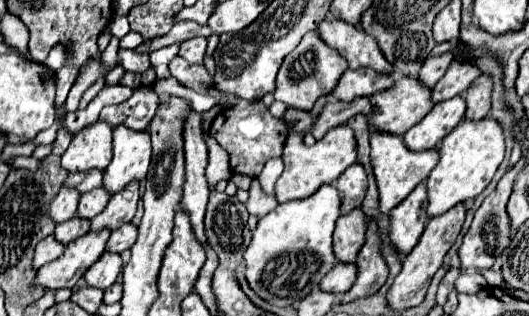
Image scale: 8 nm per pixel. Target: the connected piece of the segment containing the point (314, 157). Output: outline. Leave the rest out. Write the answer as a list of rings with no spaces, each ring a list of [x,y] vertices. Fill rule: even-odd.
[[[341,124],[341,126],[331,128],[311,148],[305,148],[305,144],[301,140],[301,134],[293,132],[293,134],[289,134],[289,138],[285,142],[285,152],[283,152],[281,158],[285,162],[285,170],[283,170],[281,178],[277,180],[277,194],[275,196],[277,196],[279,202],[301,200],[301,198],[311,196],[321,184],[335,182],[345,168],[355,164],[355,160],[357,160],[355,134],[349,128],[349,124]]]

